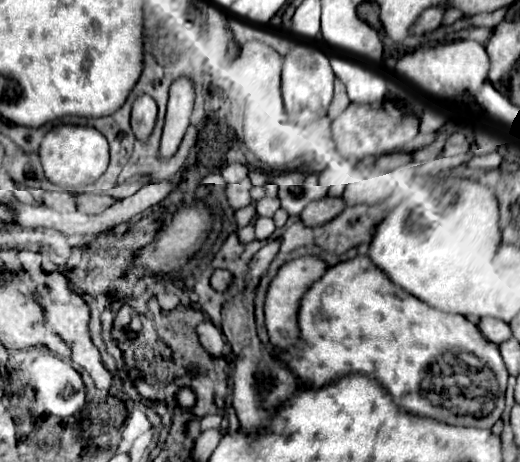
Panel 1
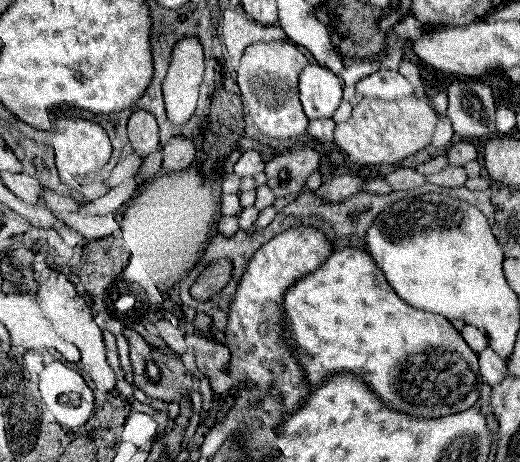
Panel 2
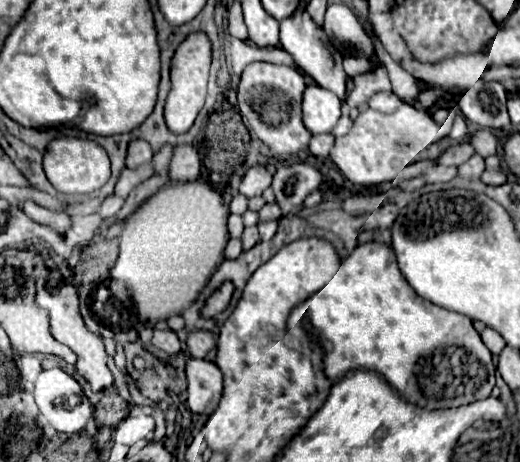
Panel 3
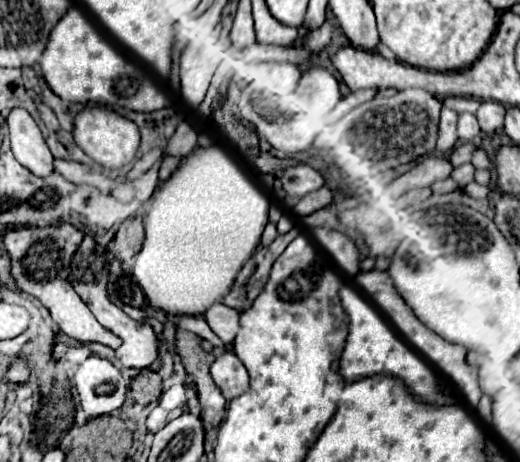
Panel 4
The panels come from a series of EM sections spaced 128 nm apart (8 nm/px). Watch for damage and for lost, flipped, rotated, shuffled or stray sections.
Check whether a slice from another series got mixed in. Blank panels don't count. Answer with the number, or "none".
none

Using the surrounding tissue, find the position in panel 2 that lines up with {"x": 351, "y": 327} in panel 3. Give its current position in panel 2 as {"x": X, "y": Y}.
{"x": 337, "y": 332}

